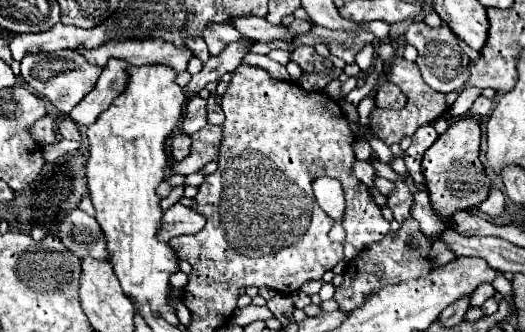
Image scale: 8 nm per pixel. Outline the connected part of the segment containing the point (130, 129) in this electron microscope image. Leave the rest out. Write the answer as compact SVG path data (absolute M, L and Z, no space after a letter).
M130 65L128 73L124 93L120 93L98 121L86 129L90 141L86 179L96 209L96 221L106 235L112 267L122 291L136 303L148 303L158 313L158 309L168 303L168 279L178 271L178 259L168 243L156 239L162 221L156 187L166 177L166 139L176 131L182 119L186 95L174 81L176 71L168 65Z

